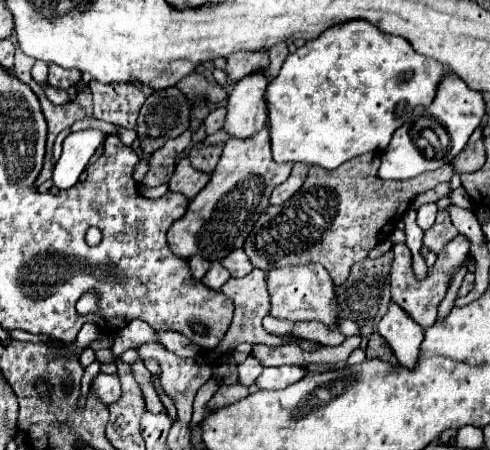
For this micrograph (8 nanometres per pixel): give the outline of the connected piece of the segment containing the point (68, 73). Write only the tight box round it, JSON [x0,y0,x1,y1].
[48,64,80,90]

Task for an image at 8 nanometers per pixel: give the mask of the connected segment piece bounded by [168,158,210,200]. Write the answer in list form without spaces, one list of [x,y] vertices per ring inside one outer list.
[[[182,158],[170,178],[170,190],[174,192],[182,192],[188,200],[192,200],[204,186],[206,182],[210,180],[210,174],[208,172],[200,172],[196,170],[188,158]]]

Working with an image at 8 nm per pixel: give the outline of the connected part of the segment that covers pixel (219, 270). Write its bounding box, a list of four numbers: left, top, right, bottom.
[202,262,230,290]

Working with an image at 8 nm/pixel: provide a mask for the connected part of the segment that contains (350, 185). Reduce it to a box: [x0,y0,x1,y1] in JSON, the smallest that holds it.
[244,152,454,286]

